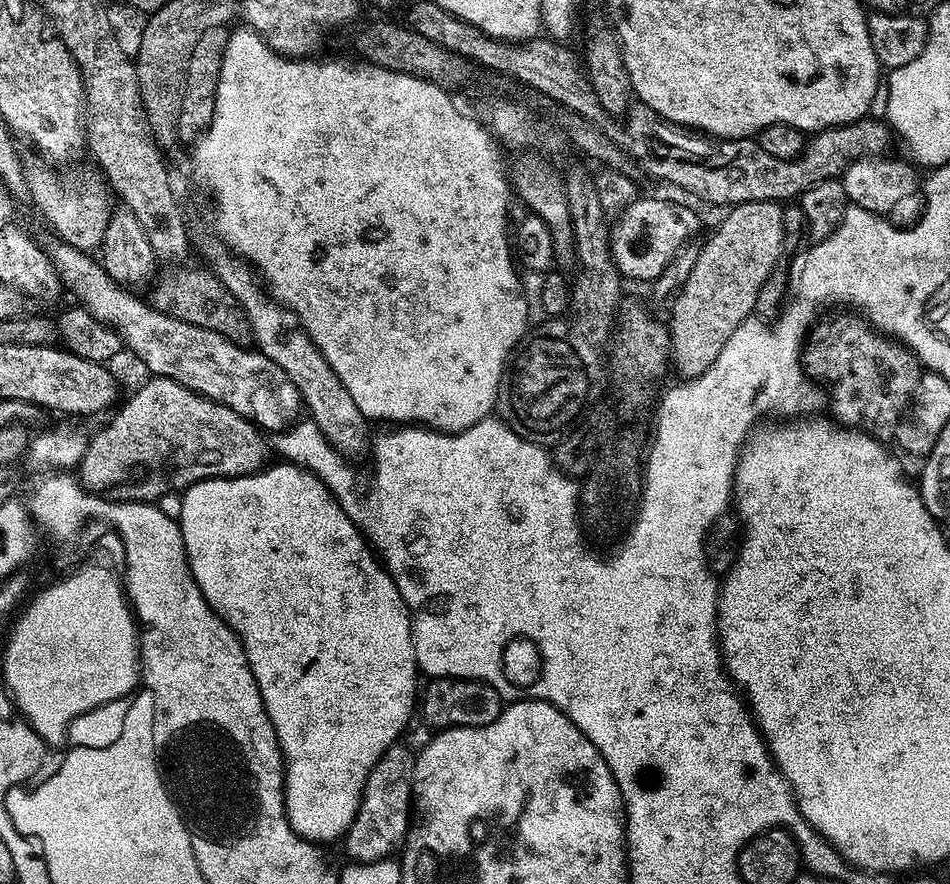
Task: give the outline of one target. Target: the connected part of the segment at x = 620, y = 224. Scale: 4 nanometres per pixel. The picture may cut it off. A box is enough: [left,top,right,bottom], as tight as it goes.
[610,200,702,270]

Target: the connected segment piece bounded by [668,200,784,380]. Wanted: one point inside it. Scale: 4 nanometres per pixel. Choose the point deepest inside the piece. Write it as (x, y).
(721, 292)

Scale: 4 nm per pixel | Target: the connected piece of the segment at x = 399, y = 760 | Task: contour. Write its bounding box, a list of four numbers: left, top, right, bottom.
[346,742,416,863]

